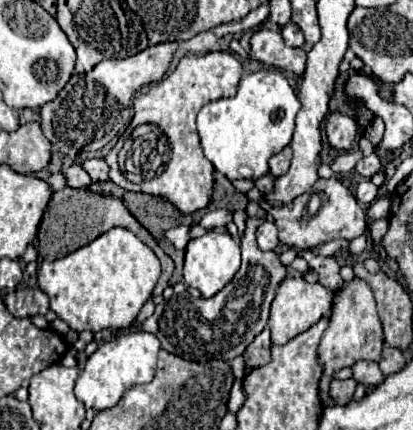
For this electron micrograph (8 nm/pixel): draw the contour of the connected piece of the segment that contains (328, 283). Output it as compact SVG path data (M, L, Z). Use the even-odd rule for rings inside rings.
M311 250L300 251L298 256L306 259L307 263L318 272L320 284L330 292L338 292L344 286L344 280L340 278L340 266L336 264L334 258L314 256Z

